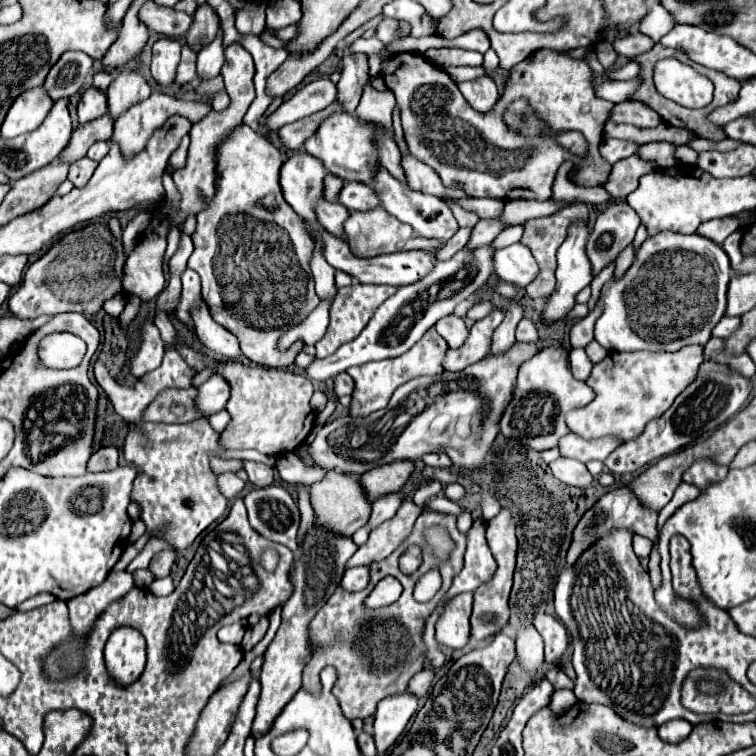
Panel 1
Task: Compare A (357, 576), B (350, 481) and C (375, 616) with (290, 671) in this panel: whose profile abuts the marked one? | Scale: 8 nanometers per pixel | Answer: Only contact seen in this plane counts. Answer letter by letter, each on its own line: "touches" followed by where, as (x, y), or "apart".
A: touches (342, 576)
B: touches (332, 529)
C: touches (309, 638)

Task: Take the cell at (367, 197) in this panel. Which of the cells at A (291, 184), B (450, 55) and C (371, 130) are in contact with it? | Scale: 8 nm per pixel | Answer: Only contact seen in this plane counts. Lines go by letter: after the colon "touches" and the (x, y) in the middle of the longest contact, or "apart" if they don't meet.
A: apart
B: apart
C: touches (359, 182)

